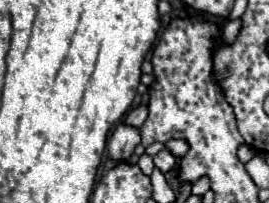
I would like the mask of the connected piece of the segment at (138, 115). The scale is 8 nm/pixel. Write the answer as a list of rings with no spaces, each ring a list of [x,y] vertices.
[[[139,106],[139,108],[133,108],[133,110],[127,114],[127,118],[125,118],[123,122],[125,122],[127,126],[141,128],[143,122],[145,122],[145,118],[147,118],[147,108],[145,108],[145,106]]]

